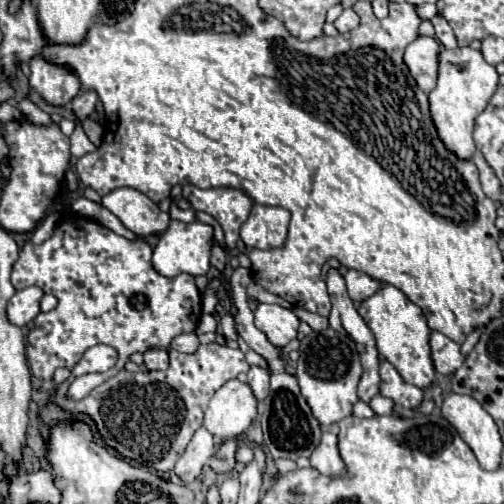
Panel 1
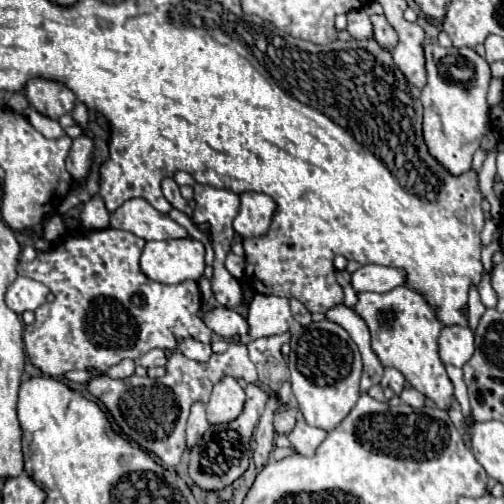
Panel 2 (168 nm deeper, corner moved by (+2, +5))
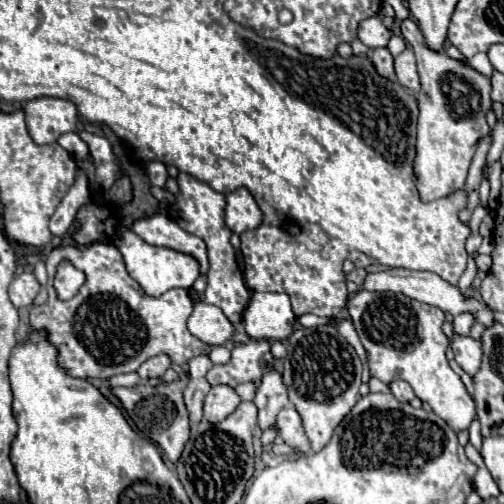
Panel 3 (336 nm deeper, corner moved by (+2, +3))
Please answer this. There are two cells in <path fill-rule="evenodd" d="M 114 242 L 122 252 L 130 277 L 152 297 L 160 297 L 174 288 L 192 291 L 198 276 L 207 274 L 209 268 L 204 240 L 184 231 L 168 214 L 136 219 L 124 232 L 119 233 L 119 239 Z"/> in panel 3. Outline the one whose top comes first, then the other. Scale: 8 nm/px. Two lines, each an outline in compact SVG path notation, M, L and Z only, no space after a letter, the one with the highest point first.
M155 214L152 217L136 219L127 230L136 233L137 237L150 245L169 247L174 251L192 255L200 263L201 274L207 274L209 260L204 240L184 231L168 214Z
M125 229L124 232L119 233L119 239L114 242L122 252L128 274L139 283L141 289L149 296L160 297L174 288L192 291L192 285L201 274L200 263L192 255L174 251L169 247L150 245L130 230Z

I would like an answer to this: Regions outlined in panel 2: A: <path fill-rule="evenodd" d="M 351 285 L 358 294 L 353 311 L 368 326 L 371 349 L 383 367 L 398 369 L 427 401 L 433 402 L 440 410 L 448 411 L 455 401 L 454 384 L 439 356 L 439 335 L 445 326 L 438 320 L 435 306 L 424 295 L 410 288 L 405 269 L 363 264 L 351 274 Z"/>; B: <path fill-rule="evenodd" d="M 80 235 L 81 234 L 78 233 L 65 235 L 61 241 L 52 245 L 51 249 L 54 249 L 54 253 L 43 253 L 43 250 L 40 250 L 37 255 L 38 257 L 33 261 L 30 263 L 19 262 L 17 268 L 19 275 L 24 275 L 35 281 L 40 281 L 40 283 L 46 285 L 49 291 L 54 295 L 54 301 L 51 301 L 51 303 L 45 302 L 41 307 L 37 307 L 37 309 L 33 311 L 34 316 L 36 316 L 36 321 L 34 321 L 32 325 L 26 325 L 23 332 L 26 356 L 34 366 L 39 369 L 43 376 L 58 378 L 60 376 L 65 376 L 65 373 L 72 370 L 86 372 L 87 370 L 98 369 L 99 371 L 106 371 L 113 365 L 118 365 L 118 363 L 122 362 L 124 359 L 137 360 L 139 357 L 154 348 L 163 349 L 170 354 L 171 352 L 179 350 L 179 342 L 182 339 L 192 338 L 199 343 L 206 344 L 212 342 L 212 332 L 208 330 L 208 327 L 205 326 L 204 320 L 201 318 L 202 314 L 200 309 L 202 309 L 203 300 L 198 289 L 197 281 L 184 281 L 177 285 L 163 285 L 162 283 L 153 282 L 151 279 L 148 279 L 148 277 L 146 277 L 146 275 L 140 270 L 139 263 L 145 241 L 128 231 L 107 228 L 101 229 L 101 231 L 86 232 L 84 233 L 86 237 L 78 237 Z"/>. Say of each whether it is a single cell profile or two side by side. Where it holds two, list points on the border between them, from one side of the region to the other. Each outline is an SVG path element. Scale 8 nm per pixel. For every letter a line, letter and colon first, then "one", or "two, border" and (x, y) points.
A: two, border (408, 286), (395, 286), (385, 292), (364, 290), (357, 293)
B: one

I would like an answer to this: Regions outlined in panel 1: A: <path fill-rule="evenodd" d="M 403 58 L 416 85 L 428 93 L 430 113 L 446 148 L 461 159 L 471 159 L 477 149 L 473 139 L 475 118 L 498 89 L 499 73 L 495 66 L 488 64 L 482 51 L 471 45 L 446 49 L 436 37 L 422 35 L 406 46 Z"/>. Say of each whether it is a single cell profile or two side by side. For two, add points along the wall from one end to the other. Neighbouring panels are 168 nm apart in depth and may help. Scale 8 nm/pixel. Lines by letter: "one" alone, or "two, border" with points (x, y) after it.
A: two, border (441, 47), (438, 55), (437, 80), (429, 93)

